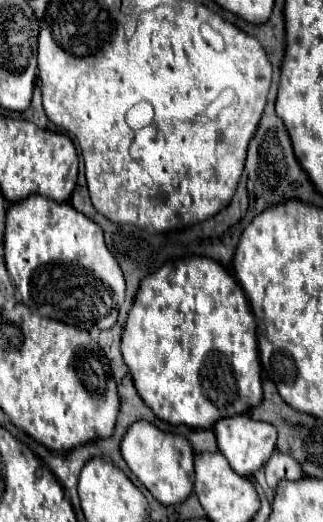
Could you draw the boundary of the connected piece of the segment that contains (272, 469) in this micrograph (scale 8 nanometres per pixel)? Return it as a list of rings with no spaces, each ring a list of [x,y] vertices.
[[[274,451],[270,461],[266,463],[266,483],[270,489],[276,489],[276,485],[282,481],[282,479],[290,479],[290,481],[298,481],[304,477],[304,471],[300,467],[300,463],[286,455],[286,453],[280,453],[280,451]]]

